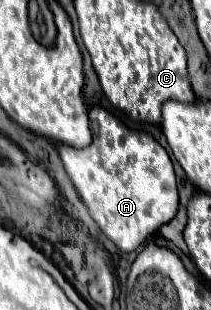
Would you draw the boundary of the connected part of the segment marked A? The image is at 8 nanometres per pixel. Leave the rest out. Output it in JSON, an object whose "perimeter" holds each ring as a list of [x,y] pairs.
{"perimeter":[[[105,108],[89,110],[93,142],[87,148],[57,146],[63,166],[87,212],[101,232],[123,252],[137,250],[143,240],[173,220],[179,206],[177,180],[165,148],[147,132],[135,132]]]}

